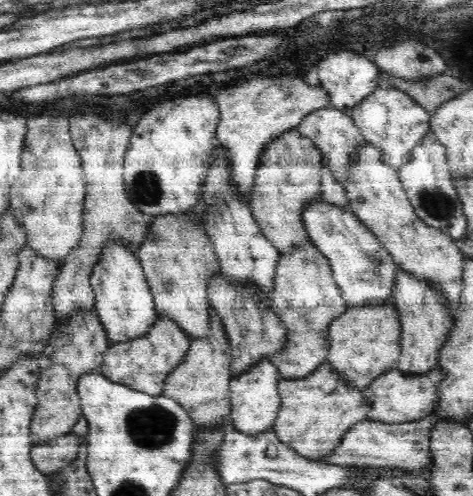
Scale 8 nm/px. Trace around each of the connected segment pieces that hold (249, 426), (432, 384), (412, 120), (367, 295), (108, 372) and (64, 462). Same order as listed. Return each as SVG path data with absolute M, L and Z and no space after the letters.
M263 356L252 364L247 371L234 376L230 381L230 420L234 429L243 434L257 435L273 427L281 408L281 394L278 393L278 383L282 379L277 367L268 356Z
M438 365L430 371L416 375L405 375L405 372L398 371L396 367L388 368L364 390L365 397L372 400L368 418L397 425L432 416L436 412L436 406L440 404L440 384L444 378L446 374Z
M375 87L366 98L363 98L351 111L354 124L360 129L364 140L381 147L385 153L385 160L394 167L399 168L408 161L411 147L430 132L431 114L424 107L406 94L399 87Z
M320 195L303 208L302 218L312 244L329 259L334 280L340 287L347 308L384 304L394 298L393 288L398 267L377 235L365 226L358 215L349 209L326 203L324 196Z
M158 316L158 320L147 334L131 339L127 343L111 343L104 353L98 371L112 382L119 382L152 396L162 395L166 378L184 361L191 342L192 339L186 331L181 330L176 321Z
M72 433L64 434L54 438L52 442L34 445L30 458L39 471L50 476L70 466L78 456L81 444L81 436Z

